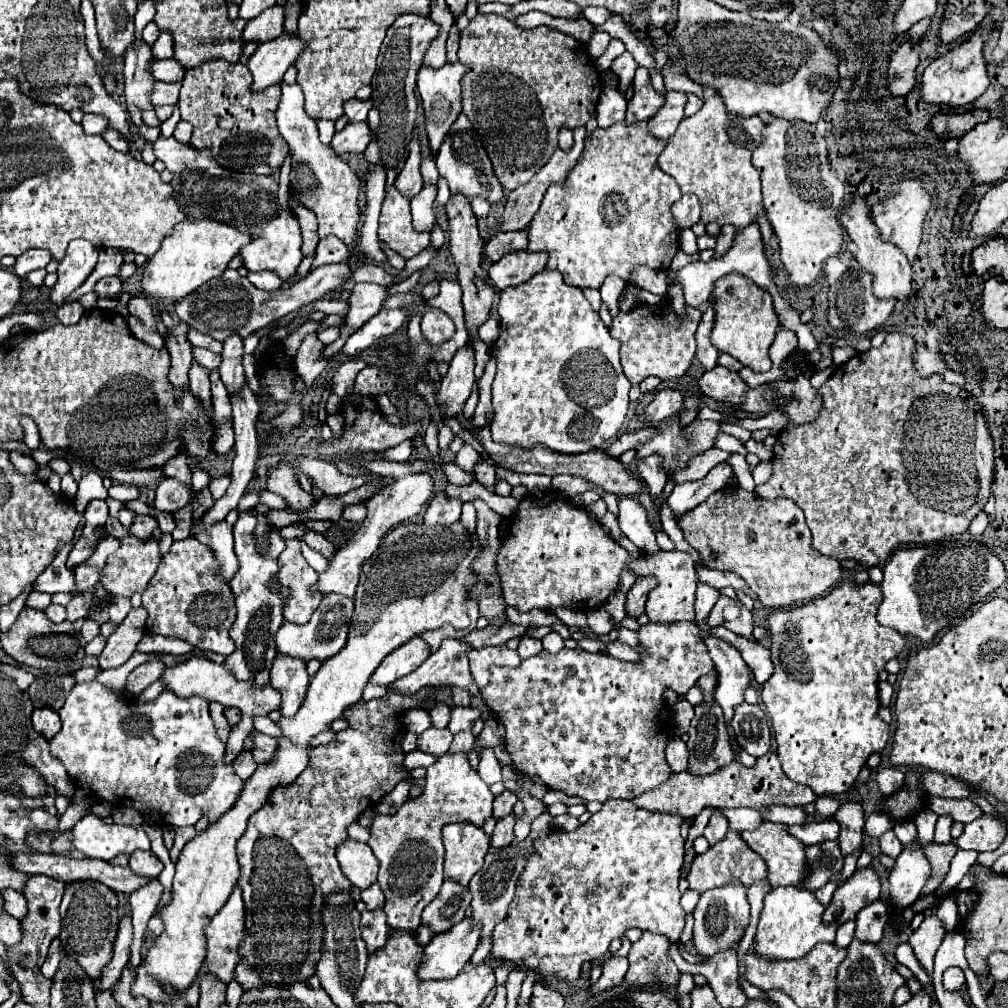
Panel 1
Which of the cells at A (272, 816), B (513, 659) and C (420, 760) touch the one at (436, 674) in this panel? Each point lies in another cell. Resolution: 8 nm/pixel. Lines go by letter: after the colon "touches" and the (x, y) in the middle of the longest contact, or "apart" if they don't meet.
A: touches (413, 692)
B: touches (470, 669)
C: apart

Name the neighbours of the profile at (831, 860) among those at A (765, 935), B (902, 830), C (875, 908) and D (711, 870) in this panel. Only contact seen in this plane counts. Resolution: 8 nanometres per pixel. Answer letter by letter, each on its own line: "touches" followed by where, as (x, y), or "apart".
A: touches (805, 889)
B: apart
C: apart
D: apart

